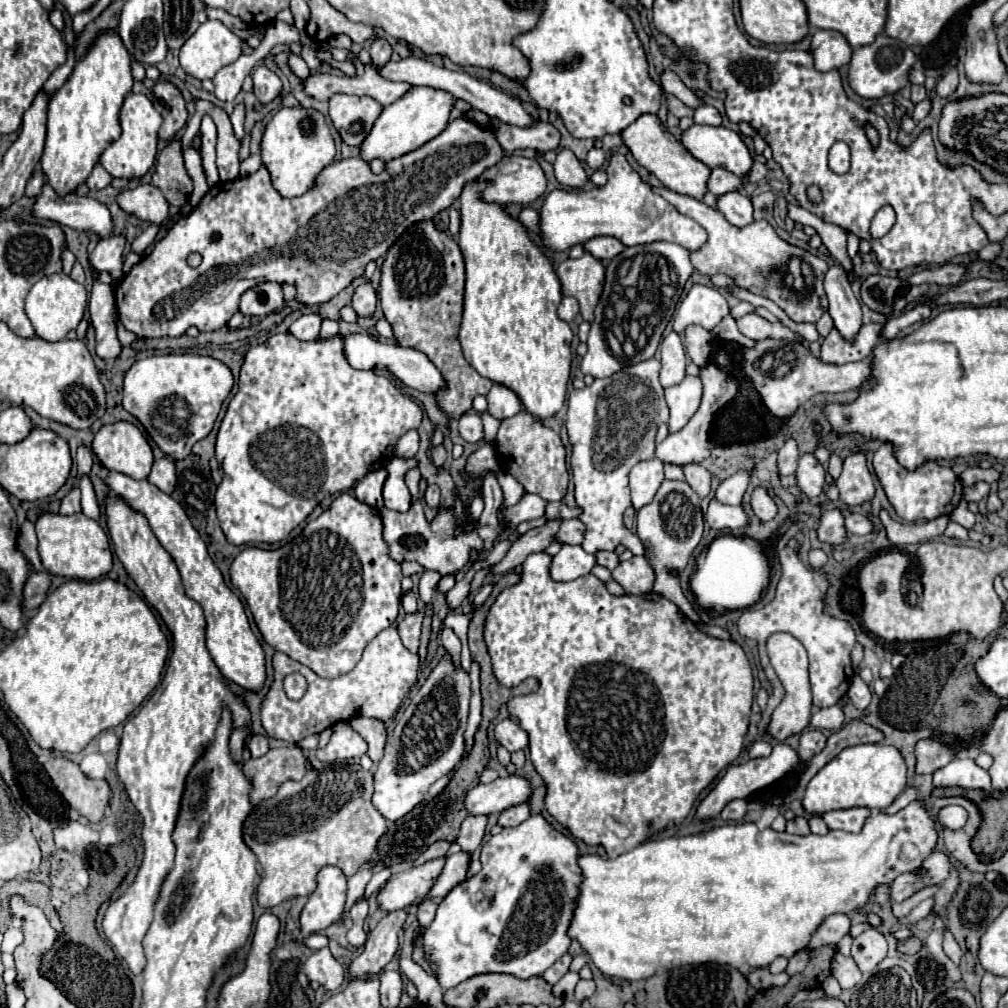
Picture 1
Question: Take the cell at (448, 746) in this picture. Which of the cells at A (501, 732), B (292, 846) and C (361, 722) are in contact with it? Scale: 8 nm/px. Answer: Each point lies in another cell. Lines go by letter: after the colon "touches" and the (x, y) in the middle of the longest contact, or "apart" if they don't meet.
A: apart
B: touches (372, 800)
C: touches (385, 742)

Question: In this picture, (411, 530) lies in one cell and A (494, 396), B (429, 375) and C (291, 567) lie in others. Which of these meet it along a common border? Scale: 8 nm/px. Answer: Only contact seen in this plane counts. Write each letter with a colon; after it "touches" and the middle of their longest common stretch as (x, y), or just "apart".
A: apart
B: apart
C: touches (385, 539)

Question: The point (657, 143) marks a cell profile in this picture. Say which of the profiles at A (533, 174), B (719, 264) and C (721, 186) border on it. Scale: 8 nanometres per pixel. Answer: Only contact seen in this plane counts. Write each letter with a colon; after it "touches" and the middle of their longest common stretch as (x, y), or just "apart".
A: apart
B: touches (682, 193)
C: touches (707, 180)

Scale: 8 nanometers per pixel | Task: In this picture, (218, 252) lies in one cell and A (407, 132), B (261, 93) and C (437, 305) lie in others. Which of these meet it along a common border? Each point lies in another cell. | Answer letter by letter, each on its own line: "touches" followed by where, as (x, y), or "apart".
A: touches (420, 146)
B: apart
C: touches (405, 229)

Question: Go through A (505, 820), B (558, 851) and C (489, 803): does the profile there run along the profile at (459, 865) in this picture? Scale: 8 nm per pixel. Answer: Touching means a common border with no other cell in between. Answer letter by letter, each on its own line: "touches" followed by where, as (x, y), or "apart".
A: apart
B: touches (453, 887)
C: apart

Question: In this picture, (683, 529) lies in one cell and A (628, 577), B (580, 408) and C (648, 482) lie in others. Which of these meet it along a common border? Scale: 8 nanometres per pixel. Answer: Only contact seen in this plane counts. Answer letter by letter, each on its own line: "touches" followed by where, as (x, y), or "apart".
A: touches (653, 572)
B: touches (642, 543)
C: touches (653, 497)

